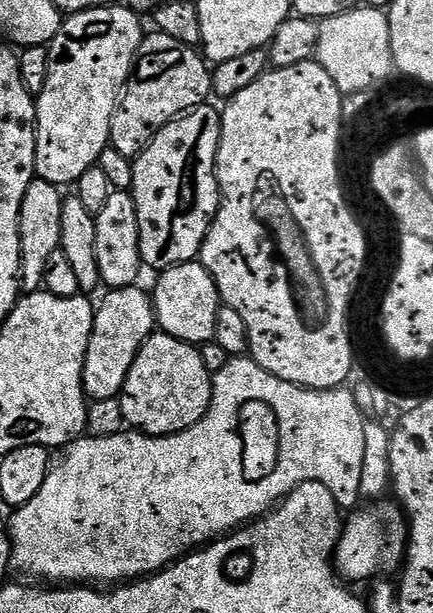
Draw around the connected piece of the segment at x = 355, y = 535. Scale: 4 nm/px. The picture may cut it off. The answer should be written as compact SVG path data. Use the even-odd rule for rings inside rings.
M381 501L366 507L369 507L366 511L354 510L350 514L354 515L344 520L341 540L337 543L335 570L349 585L365 582L368 584L376 580L382 572L393 570L396 572L407 558L409 520L406 519L404 510L393 501Z

